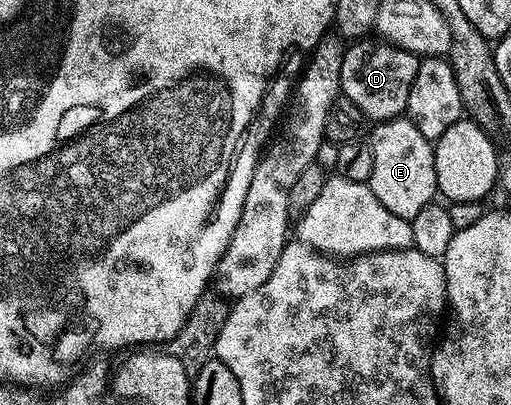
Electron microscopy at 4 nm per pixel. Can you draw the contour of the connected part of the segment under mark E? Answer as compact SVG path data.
M400 116L378 123L370 131L369 141L373 148L373 172L369 185L373 196L377 196L377 200L393 212L393 216L413 219L421 208L436 201L439 185L435 171L435 148L432 139L417 132L410 118Z

